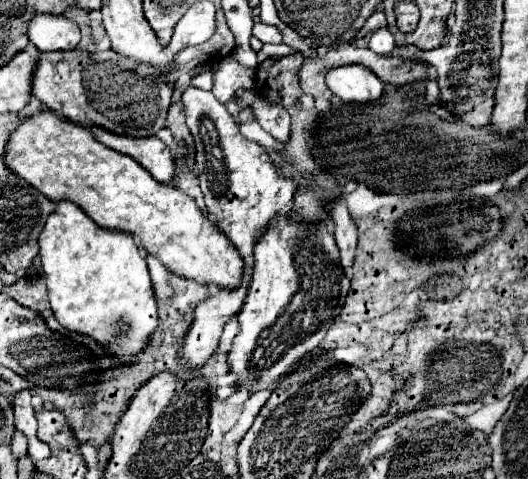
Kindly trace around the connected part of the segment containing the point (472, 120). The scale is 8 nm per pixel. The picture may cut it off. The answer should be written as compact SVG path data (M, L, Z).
M494 98L490 100L484 100L480 106L468 110L468 112L462 112L458 114L458 120L474 126L474 128L484 128L484 126L490 126L490 120L492 120L492 110L494 110Z

